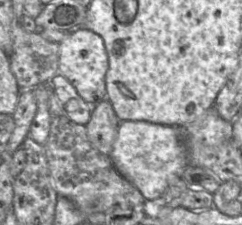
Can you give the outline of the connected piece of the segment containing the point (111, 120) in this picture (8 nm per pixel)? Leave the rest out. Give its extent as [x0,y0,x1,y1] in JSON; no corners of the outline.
[86,100,120,156]

